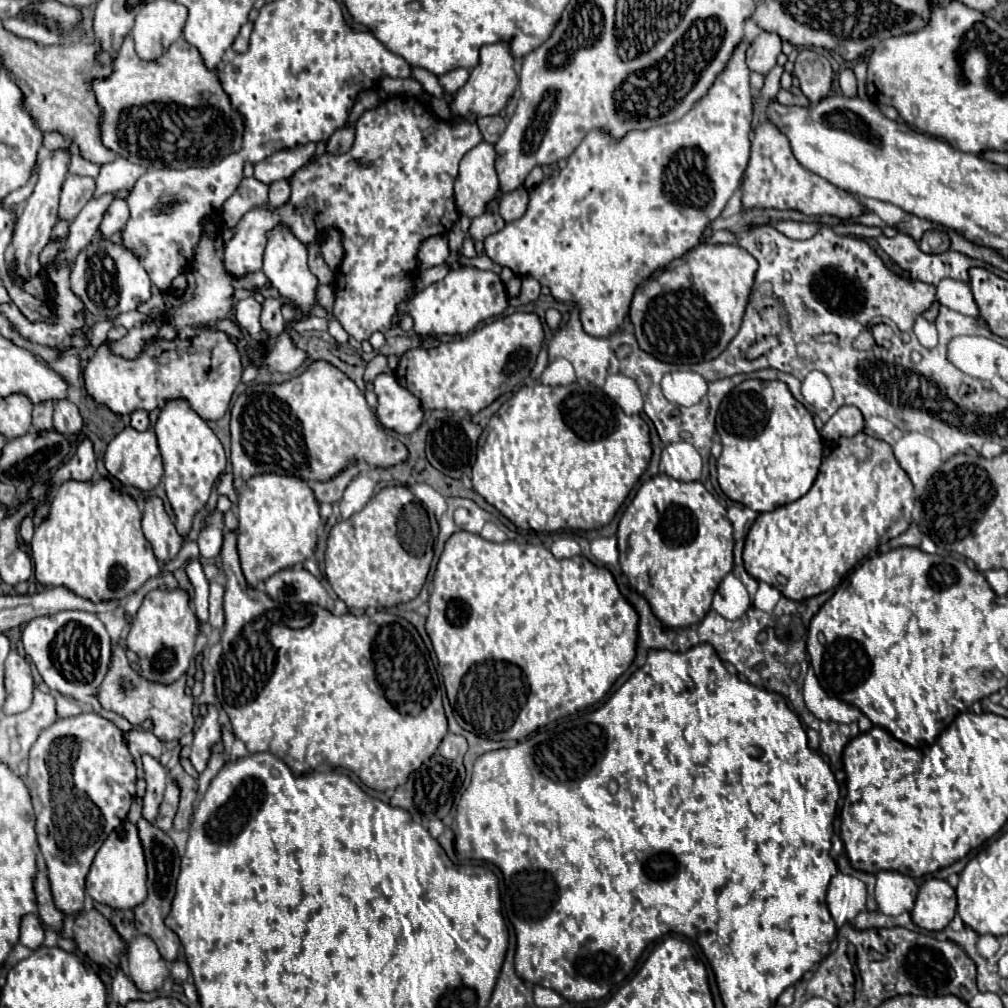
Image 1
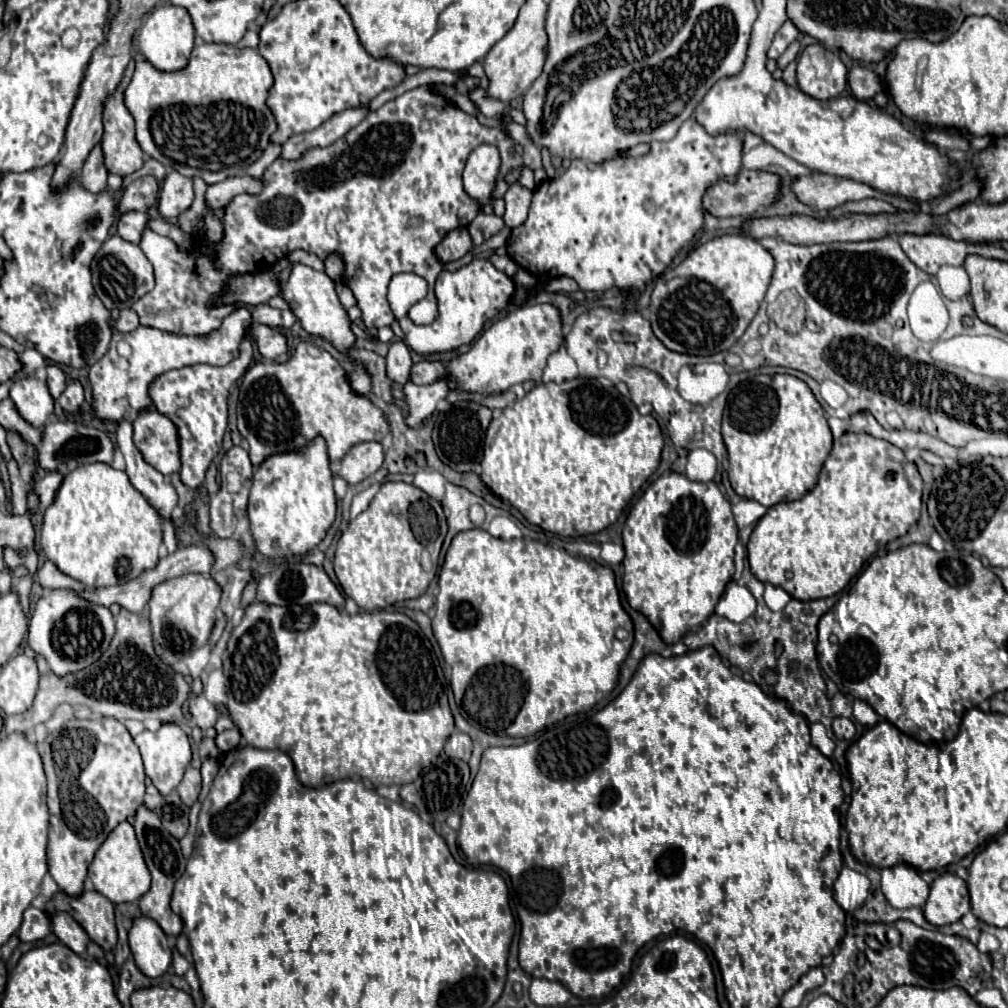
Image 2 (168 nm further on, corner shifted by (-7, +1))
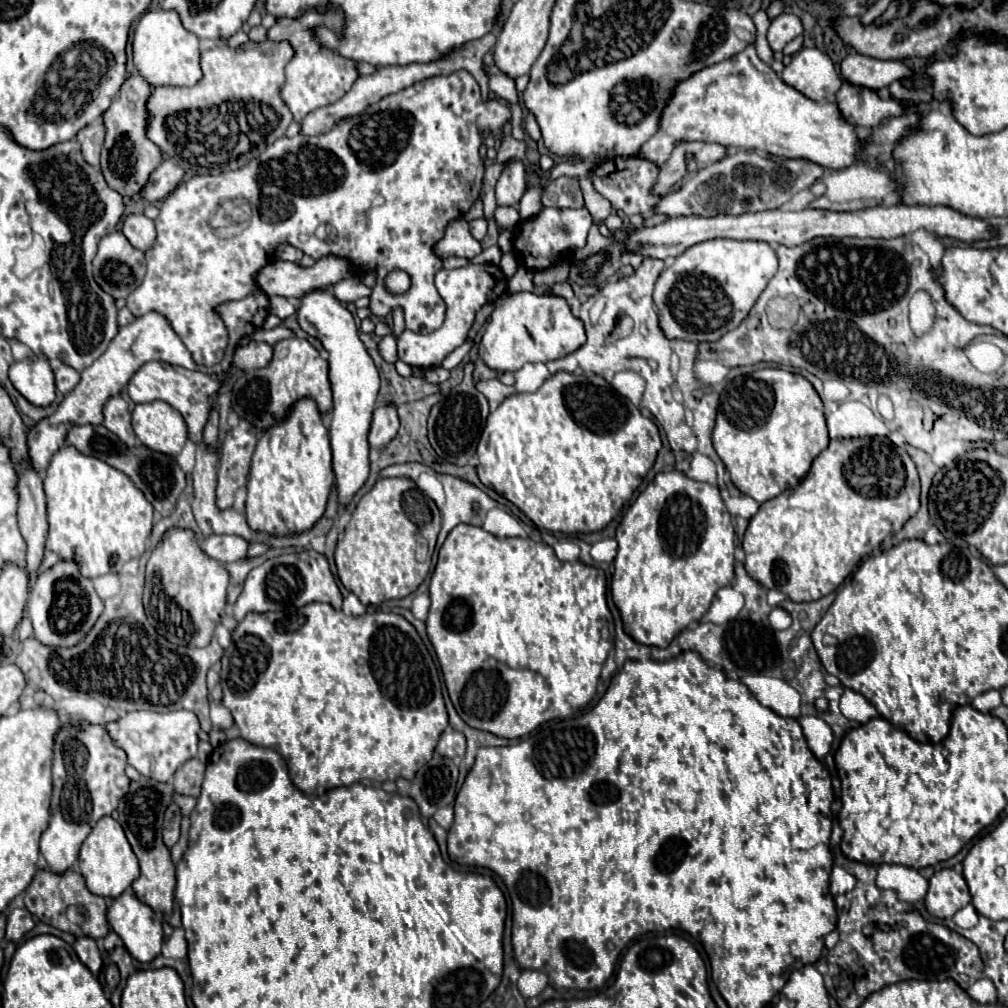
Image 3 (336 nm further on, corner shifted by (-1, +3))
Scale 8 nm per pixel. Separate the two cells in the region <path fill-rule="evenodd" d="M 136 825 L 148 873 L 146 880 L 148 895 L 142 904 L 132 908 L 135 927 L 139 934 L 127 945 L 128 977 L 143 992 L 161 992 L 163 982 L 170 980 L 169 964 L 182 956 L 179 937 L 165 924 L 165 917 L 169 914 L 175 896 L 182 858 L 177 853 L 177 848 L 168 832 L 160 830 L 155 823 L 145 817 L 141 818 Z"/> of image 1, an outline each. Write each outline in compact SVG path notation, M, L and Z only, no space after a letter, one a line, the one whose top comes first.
M145 817L141 818L136 825L148 873L146 880L148 895L142 904L132 908L134 923L139 934L142 933L152 938L159 949L159 954L170 964L182 956L182 944L179 937L165 924L165 917L169 914L175 896L182 858L177 853L177 848L175 848L174 841L169 837L168 832L160 830L155 826L155 823L150 822Z
M142 933L127 945L128 977L143 992L161 992L165 980L170 980L170 965L159 954L152 938Z

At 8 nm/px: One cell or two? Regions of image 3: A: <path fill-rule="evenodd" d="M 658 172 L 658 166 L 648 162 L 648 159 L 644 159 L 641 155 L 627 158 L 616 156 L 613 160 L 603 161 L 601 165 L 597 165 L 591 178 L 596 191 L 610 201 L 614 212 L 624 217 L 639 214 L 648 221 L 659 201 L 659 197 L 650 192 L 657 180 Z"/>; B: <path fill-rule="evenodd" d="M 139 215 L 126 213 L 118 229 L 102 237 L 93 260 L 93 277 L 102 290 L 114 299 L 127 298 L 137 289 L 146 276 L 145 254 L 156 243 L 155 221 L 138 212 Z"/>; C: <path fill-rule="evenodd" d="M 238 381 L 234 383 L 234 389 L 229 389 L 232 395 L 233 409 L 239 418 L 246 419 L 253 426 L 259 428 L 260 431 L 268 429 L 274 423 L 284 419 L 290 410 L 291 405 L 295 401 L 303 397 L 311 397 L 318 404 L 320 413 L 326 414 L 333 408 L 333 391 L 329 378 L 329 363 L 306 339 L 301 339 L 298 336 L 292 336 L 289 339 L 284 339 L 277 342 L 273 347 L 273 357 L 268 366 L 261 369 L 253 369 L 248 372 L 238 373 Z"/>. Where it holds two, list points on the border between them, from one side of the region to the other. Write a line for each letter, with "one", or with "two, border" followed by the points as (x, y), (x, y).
A: one
B: two, border (119, 227), (125, 238), (145, 253)
C: one

